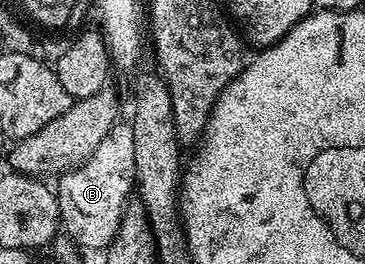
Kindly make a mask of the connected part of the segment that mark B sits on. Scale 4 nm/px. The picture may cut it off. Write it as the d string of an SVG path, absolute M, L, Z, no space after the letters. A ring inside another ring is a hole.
M117 122L102 137L102 142L85 163L59 176L54 190L60 203L60 222L67 238L76 242L77 248L107 248L118 233L124 207L137 186L134 165L134 133L127 122Z

